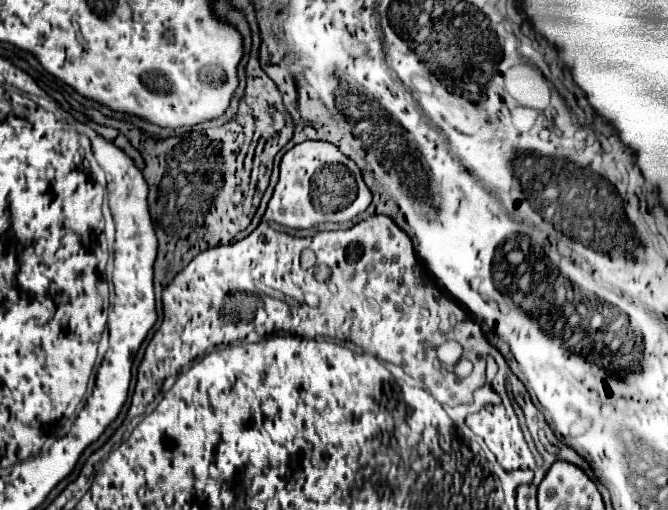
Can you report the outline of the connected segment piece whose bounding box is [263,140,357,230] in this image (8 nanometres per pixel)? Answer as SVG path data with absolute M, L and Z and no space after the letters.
M313 140L295 144L289 152L285 152L281 158L279 182L263 216L265 222L273 220L291 230L309 230L325 222L337 222L337 224L353 222L357 216L341 216L341 212L337 212L337 216L321 216L321 212L317 212L317 204L313 204L313 176L317 176L317 168L325 168L325 164L337 164L337 168L349 168L349 158L345 158L337 150L337 146L329 142L313 142Z

